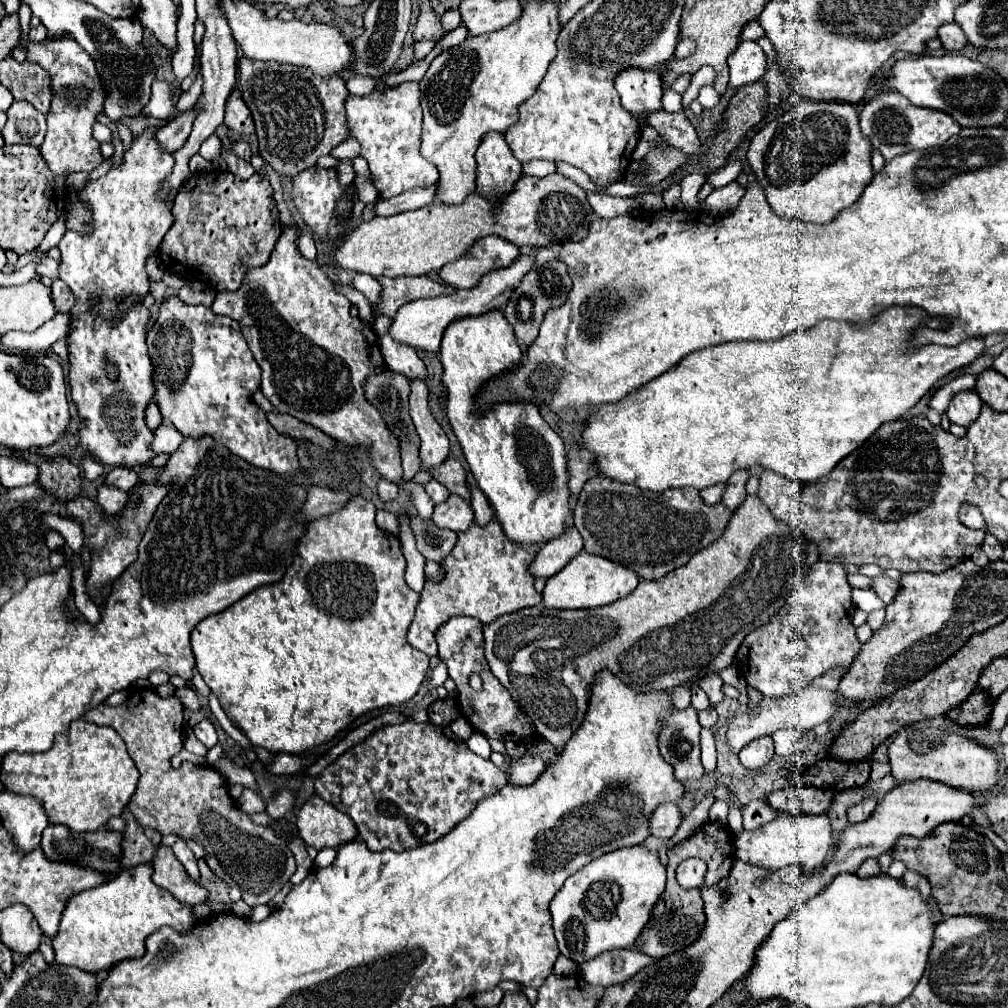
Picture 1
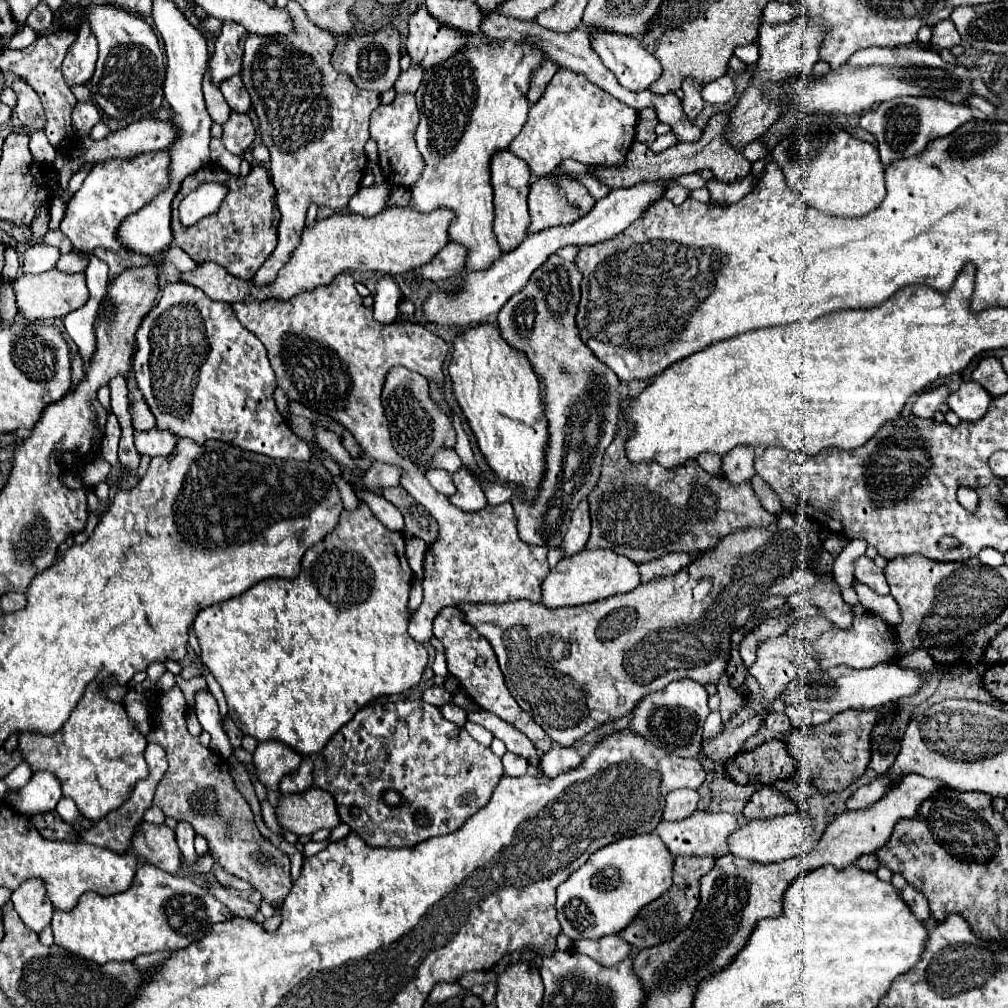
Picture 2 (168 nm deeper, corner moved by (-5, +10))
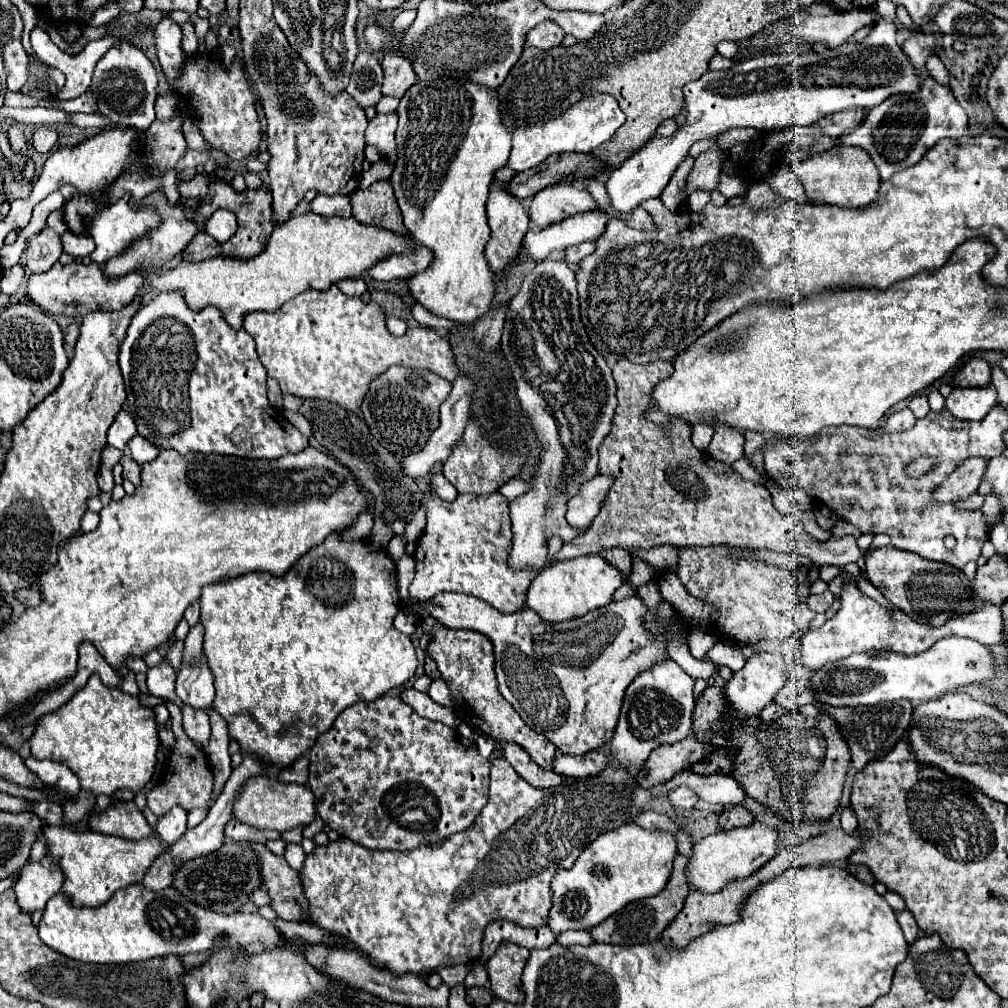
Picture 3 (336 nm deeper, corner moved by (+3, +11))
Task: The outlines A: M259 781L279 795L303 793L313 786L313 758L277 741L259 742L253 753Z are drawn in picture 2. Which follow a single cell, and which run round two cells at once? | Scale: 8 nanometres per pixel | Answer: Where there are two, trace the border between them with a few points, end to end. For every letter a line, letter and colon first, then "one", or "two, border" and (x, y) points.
A: two, border (303, 755), (299, 766), (286, 773), (280, 779), (277, 791)

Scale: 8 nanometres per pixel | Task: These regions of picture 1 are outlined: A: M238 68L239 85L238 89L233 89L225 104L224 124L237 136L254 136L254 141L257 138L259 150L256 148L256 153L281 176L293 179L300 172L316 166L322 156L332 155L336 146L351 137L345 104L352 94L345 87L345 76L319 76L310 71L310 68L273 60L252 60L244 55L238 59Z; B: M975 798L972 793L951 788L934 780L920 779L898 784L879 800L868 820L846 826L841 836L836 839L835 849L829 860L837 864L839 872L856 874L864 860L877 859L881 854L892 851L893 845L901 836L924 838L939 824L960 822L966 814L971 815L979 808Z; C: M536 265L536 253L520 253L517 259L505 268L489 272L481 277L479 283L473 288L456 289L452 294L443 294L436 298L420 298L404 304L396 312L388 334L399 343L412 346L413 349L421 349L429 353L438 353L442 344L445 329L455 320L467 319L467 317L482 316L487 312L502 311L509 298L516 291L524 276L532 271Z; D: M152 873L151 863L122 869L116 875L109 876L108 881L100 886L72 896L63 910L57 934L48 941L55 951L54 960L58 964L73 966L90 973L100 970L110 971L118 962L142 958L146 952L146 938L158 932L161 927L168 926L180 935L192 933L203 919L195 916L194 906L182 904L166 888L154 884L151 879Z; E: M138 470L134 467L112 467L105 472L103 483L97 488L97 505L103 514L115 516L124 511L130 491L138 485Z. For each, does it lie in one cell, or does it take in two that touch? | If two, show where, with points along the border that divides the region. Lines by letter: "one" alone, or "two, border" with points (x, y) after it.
A: two, border (238, 88), (252, 117), (254, 135)
B: one
C: one
D: one
E: two, border (103, 482), (116, 486), (129, 491)

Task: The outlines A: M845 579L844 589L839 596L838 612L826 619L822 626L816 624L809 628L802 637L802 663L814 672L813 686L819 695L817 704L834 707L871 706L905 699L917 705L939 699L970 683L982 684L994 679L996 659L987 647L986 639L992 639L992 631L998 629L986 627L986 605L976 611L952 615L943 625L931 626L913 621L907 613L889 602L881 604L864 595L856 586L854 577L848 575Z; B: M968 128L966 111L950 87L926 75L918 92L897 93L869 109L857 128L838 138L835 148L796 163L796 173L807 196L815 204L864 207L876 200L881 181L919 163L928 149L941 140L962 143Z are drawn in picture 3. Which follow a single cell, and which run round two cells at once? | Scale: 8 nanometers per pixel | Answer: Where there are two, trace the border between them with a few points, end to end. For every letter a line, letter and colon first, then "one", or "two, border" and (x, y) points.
A: two, border (986, 646), (975, 638), (949, 634), (920, 652), (852, 653), (828, 662), (814, 673)
B: two, border (837, 144), (860, 147), (870, 157), (881, 180)

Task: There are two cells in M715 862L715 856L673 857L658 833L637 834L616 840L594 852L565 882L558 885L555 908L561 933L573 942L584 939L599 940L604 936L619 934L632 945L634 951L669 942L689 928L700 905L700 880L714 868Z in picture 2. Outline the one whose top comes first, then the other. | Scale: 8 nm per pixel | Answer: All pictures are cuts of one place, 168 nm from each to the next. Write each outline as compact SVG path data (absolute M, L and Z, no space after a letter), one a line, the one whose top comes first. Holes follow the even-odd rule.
M658 833L624 837L597 850L558 885L555 908L561 933L573 942L619 934L634 921L642 907L670 890L674 859Z
M677 856L673 862L673 883L668 892L642 907L634 921L624 928L619 936L632 945L634 951L642 951L646 948L669 942L678 934L687 930L694 913L700 905L700 880L711 868L714 868L715 856Z

